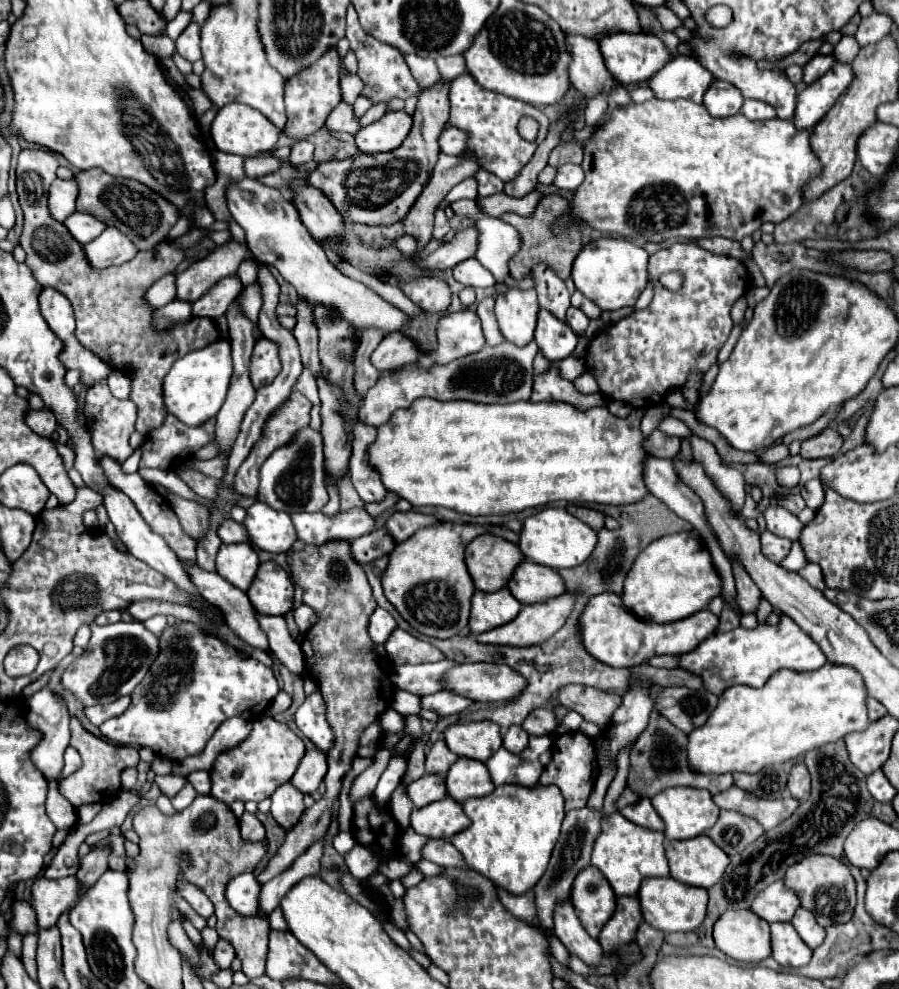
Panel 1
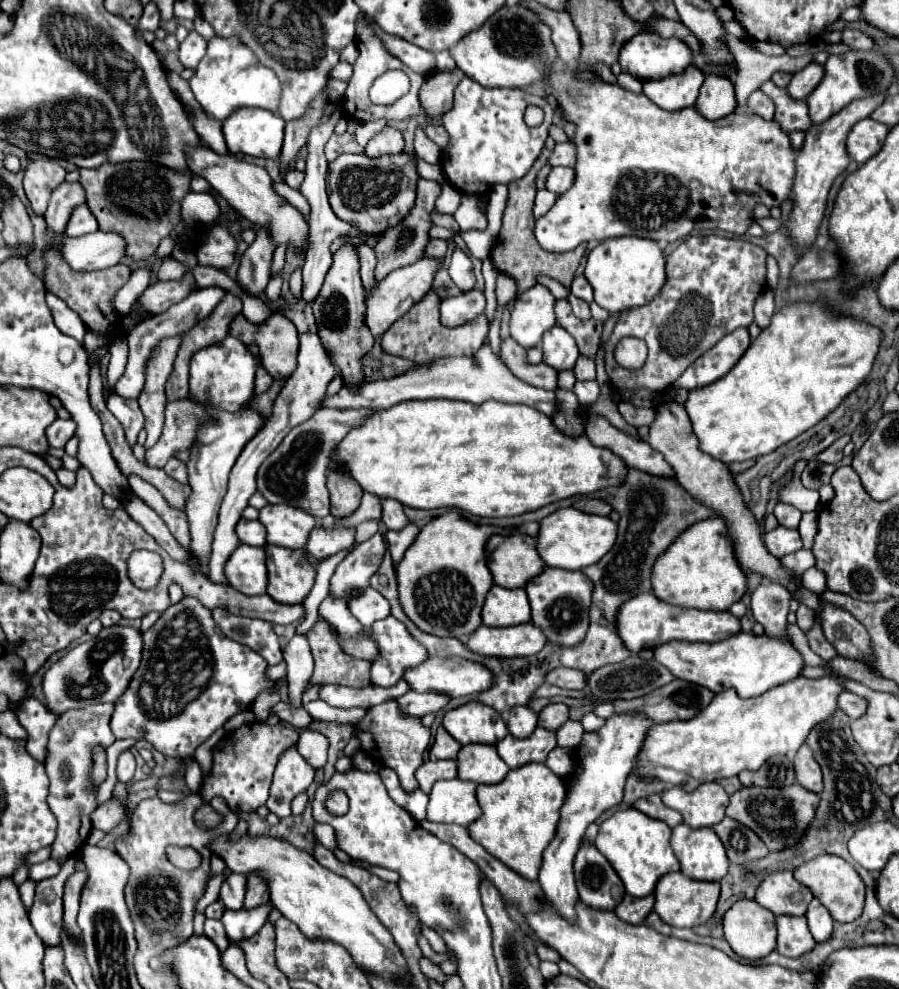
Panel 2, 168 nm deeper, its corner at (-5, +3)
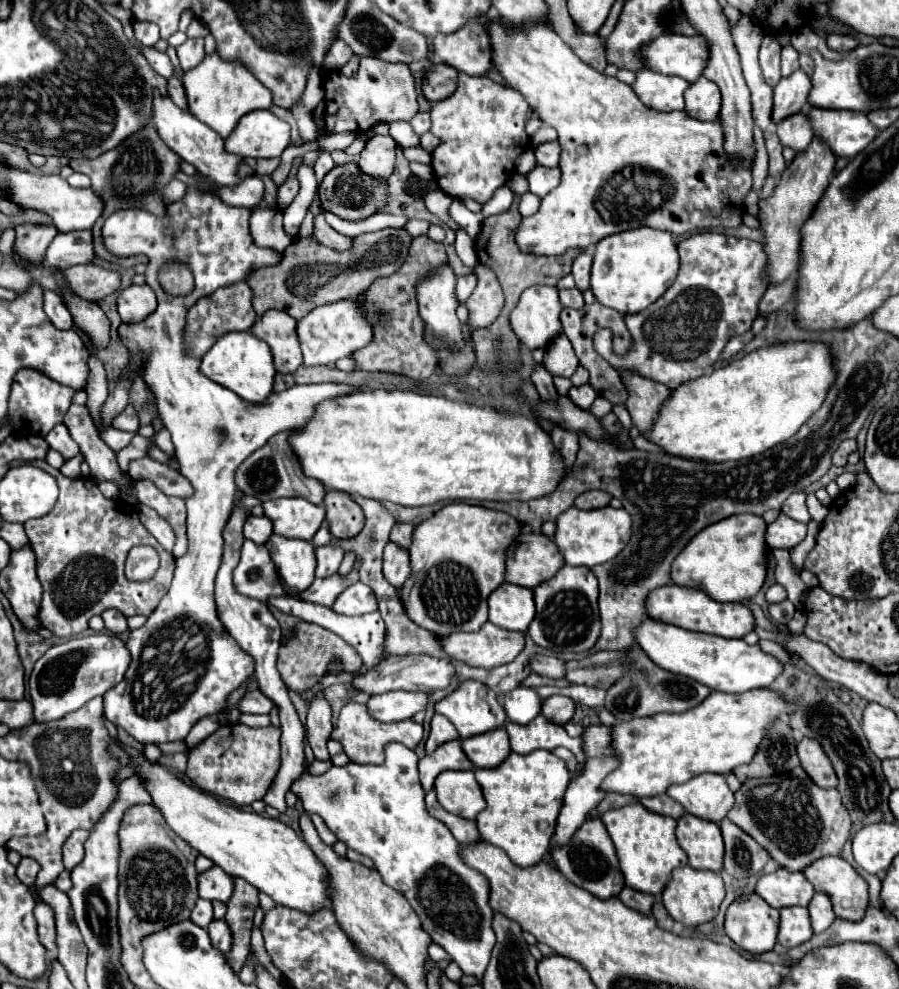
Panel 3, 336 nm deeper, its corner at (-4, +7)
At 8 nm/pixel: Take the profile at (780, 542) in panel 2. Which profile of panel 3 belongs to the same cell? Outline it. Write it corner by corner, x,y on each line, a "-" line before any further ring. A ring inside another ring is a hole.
780,514
772,524
768,524
766,530
766,544
776,550
776,548
794,548
796,544
800,544
806,536
806,524
796,522
792,518
788,518
786,514

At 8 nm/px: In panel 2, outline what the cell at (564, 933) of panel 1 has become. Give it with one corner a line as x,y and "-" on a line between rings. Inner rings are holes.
613,714
605,720
605,724
599,730
583,734
583,740
575,748
583,764
583,772
573,780
575,786
571,786
571,792
565,798
557,834
543,854
543,866
539,874
539,884
547,900
553,904
555,912
565,918
565,922
577,922
579,898
575,894
573,860
579,848
579,840
583,838
585,828
591,822
595,822
605,810
617,806
623,800
625,780
633,770
635,758
643,746
643,738
647,736
647,730
651,730
653,724
655,722
651,722
651,718
643,718
643,714

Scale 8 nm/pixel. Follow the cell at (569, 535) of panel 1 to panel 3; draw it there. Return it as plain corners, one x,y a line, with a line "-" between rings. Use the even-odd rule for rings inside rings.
572,506
558,516
556,526
556,536
552,540
562,552
566,564
592,568
616,558
626,548
626,542
630,542
632,518
630,514
626,514
624,508
616,510
612,506
604,506
598,510
578,510

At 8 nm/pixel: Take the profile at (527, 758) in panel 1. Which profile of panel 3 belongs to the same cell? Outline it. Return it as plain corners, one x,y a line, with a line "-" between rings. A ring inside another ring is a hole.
536,716
534,722
526,726
518,726
514,722
506,724
508,736
510,736
510,748
512,752
518,754
530,754
532,750
544,748
544,750
554,750
558,746
568,748
576,756
576,770
572,778
576,778
586,764
586,752
584,752
584,738
570,738
564,730
564,726
558,726
542,716

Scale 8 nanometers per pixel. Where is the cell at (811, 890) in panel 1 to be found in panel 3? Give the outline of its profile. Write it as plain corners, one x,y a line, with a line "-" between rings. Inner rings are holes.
826,856
804,870
816,892
830,896
834,912
844,920
862,920
868,908
866,880
840,856

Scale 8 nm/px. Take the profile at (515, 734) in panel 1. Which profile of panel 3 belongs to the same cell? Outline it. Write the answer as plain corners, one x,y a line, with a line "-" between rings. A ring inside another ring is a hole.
518,686
516,690
510,690
510,694
504,694
502,698
506,716
516,724
528,724
534,720
534,716
540,714
540,696
534,688

